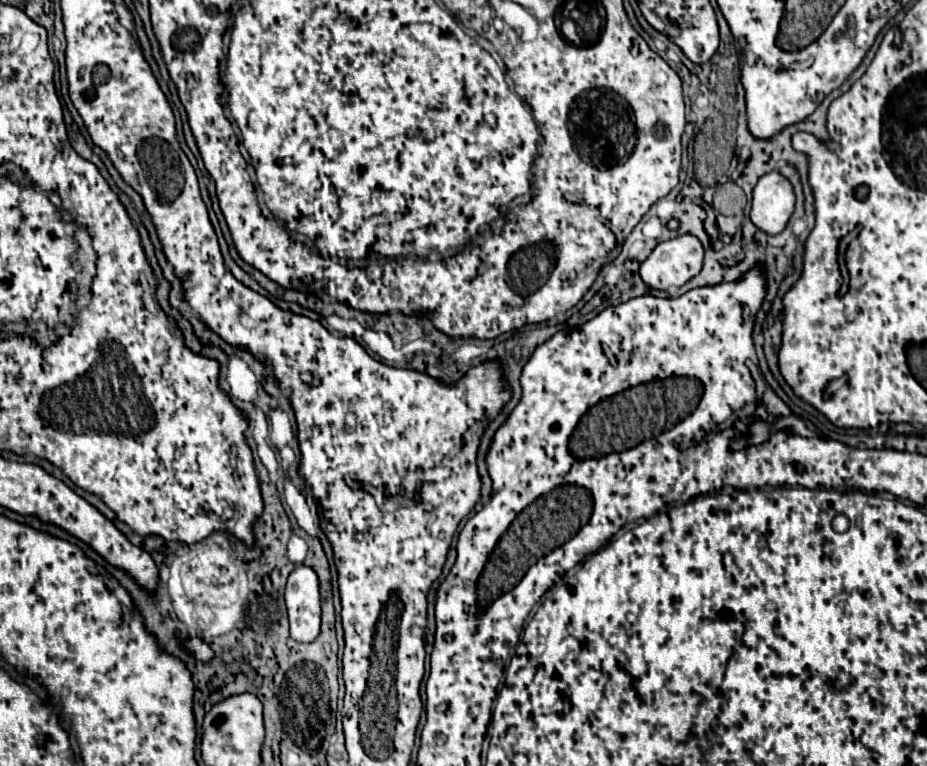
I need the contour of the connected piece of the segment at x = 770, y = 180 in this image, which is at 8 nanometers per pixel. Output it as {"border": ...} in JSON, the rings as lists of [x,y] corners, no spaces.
{"border":[[[769,172],[759,178],[753,188],[751,222],[765,234],[779,234],[785,230],[795,208],[795,194],[787,178],[779,172]]]}

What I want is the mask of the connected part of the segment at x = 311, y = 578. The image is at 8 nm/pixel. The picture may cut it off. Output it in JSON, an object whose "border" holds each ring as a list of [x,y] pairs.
{"border":[[[297,566],[287,580],[285,602],[291,636],[297,642],[313,642],[321,626],[321,600],[317,574],[309,566]]]}

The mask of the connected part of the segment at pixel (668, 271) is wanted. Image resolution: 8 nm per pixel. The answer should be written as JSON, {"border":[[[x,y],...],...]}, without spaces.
{"border":[[[679,236],[657,244],[651,256],[641,264],[641,278],[653,290],[679,288],[701,272],[703,246],[691,236]]]}

